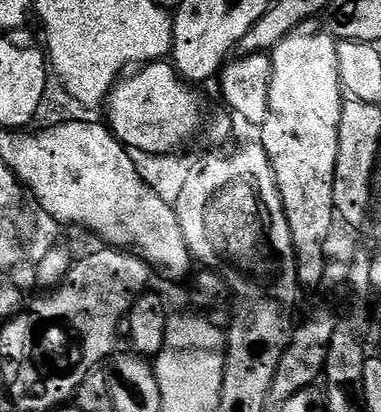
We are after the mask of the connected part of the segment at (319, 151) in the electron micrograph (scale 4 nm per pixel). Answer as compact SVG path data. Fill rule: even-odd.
M319 19L299 22L270 50L271 83L269 87L269 111L261 126L263 150L269 155L277 187L281 191L281 203L289 219L289 231L293 235L297 279L304 290L324 284L329 260L325 253L326 239L336 228L337 214L333 203L333 183L337 171L337 147L341 111L345 90L337 71L337 38Z

